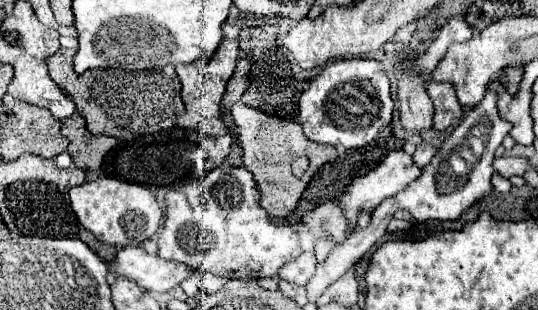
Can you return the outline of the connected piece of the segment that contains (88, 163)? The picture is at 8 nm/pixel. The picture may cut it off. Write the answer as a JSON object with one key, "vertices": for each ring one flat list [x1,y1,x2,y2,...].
{"vertices":[[78,112,62,120,62,134,70,140,68,154,82,170,100,170,104,156,119,144,117,138,90,134,84,126,84,118]]}

